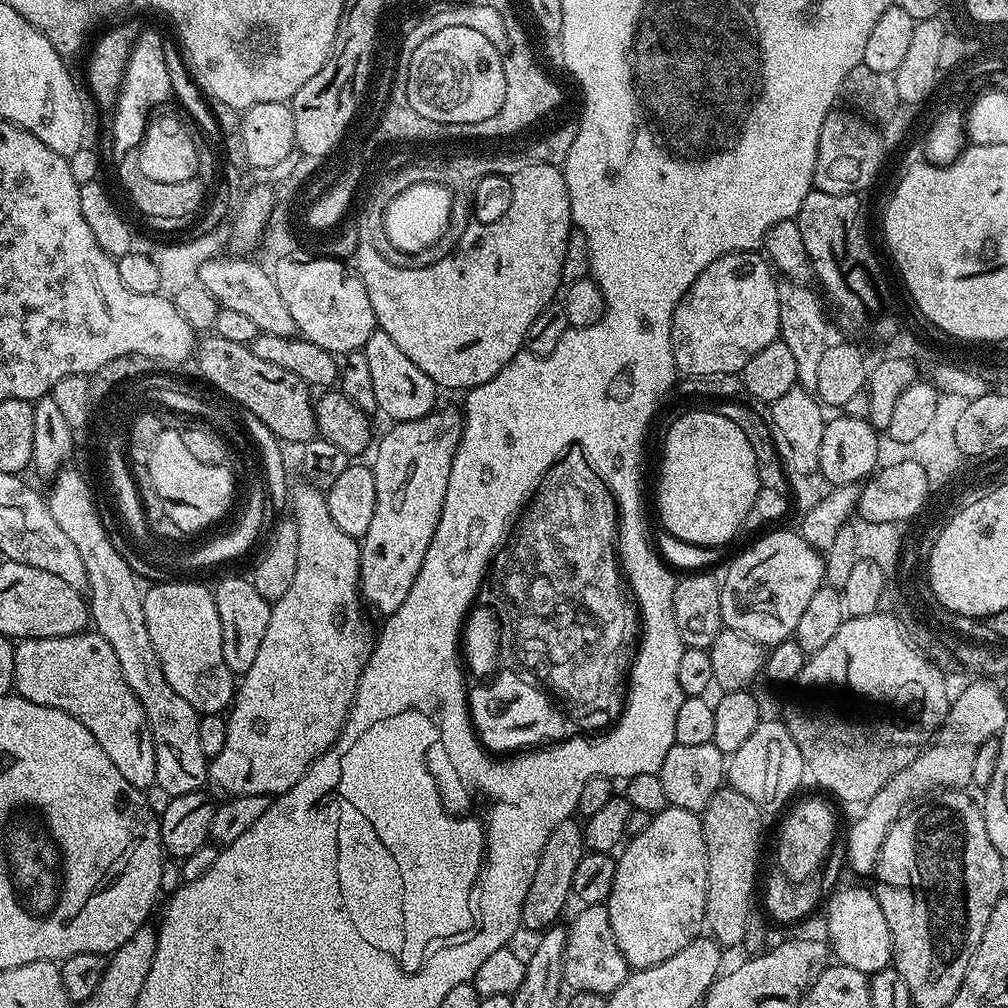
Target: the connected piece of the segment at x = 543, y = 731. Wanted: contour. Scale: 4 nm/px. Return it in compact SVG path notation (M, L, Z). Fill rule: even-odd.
M502 672L497 673L490 681L487 681L488 684L473 691L470 690L468 694L469 717L473 723L473 729L485 749L494 754L508 754L535 747L540 743L546 744L562 740L567 735L568 730L564 724L565 717L553 699L537 685L532 686L512 672Z

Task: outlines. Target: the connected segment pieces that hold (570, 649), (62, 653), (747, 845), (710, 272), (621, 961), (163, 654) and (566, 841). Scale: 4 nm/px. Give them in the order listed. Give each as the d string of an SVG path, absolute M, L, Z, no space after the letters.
M569 447L568 451L561 455L559 461L553 463L552 467L548 469L548 473L541 480L533 498L529 501L527 507L523 509L518 522L519 524L507 539L507 542L496 553L490 565L491 579L492 576L496 579L496 588L500 591L501 598L512 607L512 628L516 631L516 648L520 651L520 656L524 659L525 666L541 681L536 680L563 705L569 717L572 715L584 727L581 729L607 729L609 725L620 719L622 680L628 676L628 667L632 659L634 659L634 649L638 644L638 612L630 603L629 597L626 595L625 585L622 583L622 569L618 563L618 513L616 511L616 502L612 499L612 493L608 491L608 487L600 481L600 476L595 467L589 464L583 447Z
M85 630L73 636L55 636L54 638L34 638L22 640L15 645L14 658L14 692L30 702L38 702L38 706L54 706L82 722L94 738L98 738L98 746L106 750L106 758L118 766L118 771L126 782L136 788L147 790L156 782L156 759L154 758L154 742L150 734L150 726L146 718L146 710L142 710L142 702L130 690L126 678L122 678L122 666L118 666L118 658L114 655L114 646L106 642L99 632Z
M731 786L719 788L714 798L702 813L704 821L704 841L708 855L708 889L706 890L706 910L704 923L711 939L725 949L743 945L749 916L753 915L752 891L756 888L756 867L760 864L760 819L762 813L746 794L738 794Z
M759 251L731 252L706 266L678 302L672 319L677 373L684 376L743 373L746 362L778 339L778 280Z
M585 904L581 912L567 925L568 937L562 958L563 983L572 992L593 992L602 997L611 996L630 974L630 969L618 942L614 942L614 930L610 930L610 914L604 904Z
M156 584L143 597L146 630L150 630L166 682L196 712L223 713L234 700L234 673L222 658L222 622L218 622L215 591L204 584Z
M570 818L554 826L550 838L546 838L546 846L542 846L542 858L538 862L538 870L534 870L534 882L530 882L526 902L522 902L520 922L525 933L545 932L559 921L556 919L563 914L572 896L574 869L578 867L578 862L582 862L585 851L584 829L579 823L575 824L575 819Z

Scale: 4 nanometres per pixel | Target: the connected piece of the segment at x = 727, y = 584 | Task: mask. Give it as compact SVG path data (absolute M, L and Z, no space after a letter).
M780 530L765 531L757 544L750 545L741 556L734 557L728 573L722 576L720 585L724 628L742 634L761 646L781 644L783 640L789 639L795 633L798 621L801 620L806 605L810 603L810 598L814 598L814 594L825 583L825 557L822 553L805 542L800 537L799 531L776 531Z

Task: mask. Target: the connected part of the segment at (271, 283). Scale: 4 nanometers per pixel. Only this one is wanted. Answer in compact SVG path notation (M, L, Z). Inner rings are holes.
M221 254L216 259L204 262L198 282L206 286L210 294L214 294L221 308L239 310L243 315L250 317L254 321L254 326L258 326L260 333L297 335L294 317L290 315L286 302L282 302L282 294L278 294L275 275L252 260L235 260L234 257L227 255Z

